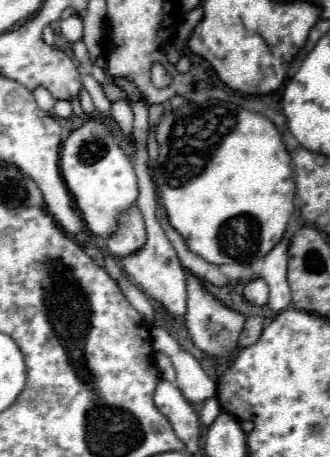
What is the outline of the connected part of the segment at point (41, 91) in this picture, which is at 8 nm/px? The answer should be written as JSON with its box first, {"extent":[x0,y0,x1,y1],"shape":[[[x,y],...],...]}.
{"extent":[33,87,57,111],"shape":[[[37,87],[37,89],[33,91],[33,97],[35,97],[37,105],[39,105],[41,109],[45,109],[45,111],[51,111],[53,105],[57,103],[57,99],[53,99],[53,95],[49,95],[49,91],[45,91],[45,87]]]}

